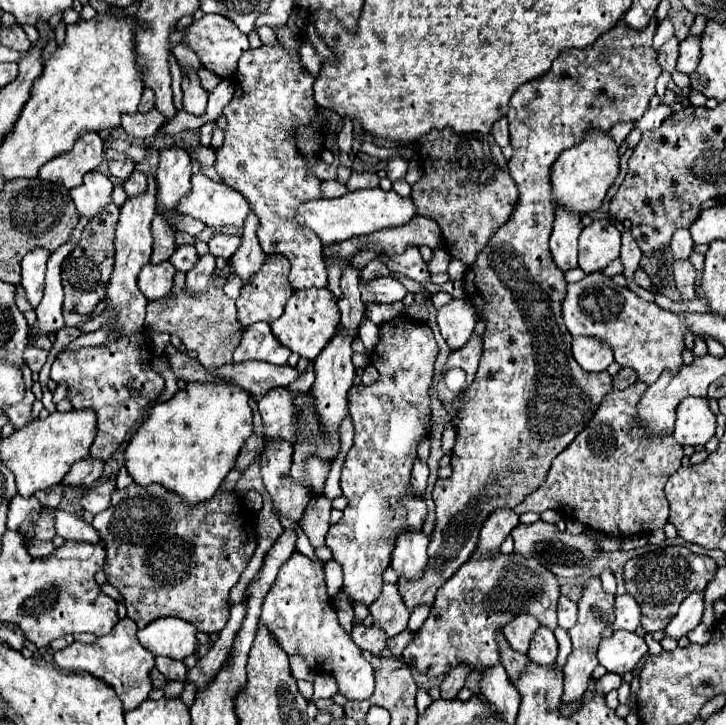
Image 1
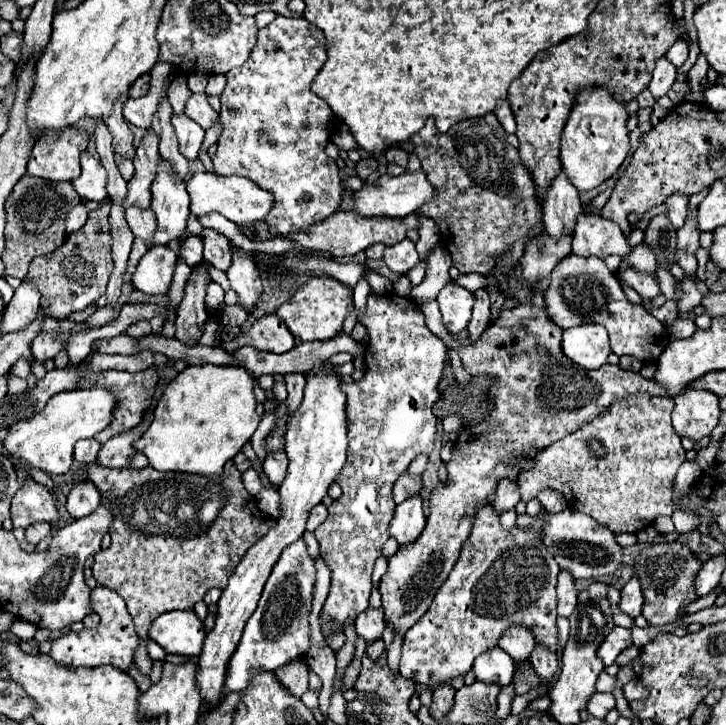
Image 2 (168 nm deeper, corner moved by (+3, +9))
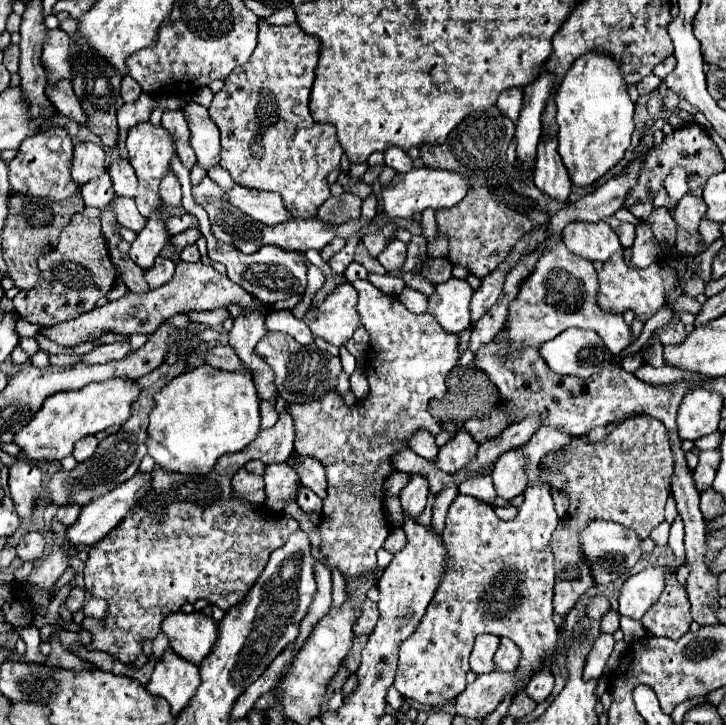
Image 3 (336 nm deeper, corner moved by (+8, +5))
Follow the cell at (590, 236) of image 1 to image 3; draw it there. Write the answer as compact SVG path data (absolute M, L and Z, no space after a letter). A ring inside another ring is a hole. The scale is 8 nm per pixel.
M573 222L563 230L565 246L591 262L607 262L611 254L623 252L617 234L609 228L607 222Z

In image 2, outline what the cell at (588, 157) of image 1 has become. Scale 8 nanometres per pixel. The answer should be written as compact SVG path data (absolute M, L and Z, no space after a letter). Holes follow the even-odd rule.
M586 88L578 94L576 104L562 132L560 162L562 162L562 172L580 192L598 188L604 180L614 176L616 170L622 166L630 150L626 120L628 120L628 114L624 110L624 104L616 102L608 94L608 90Z

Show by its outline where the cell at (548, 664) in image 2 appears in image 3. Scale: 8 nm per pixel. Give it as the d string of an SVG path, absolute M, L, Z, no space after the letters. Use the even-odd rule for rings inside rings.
M545 670L535 672L525 688L527 696L531 696L531 700L535 702L543 702L551 694L551 690L553 690L553 674Z

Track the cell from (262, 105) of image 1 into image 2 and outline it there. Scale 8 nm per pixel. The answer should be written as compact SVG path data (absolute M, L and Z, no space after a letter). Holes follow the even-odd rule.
M280 14L272 24L258 30L258 40L250 52L250 58L240 68L232 68L232 72L226 74L228 84L220 96L220 122L224 130L218 138L218 150L212 156L214 172L218 176L250 178L262 190L272 192L272 210L264 218L272 236L308 230L316 222L334 214L342 202L338 166L324 152L332 136L330 132L334 130L334 112L310 90L314 76L326 62L324 46L326 38L320 28L310 24L306 18L286 18Z

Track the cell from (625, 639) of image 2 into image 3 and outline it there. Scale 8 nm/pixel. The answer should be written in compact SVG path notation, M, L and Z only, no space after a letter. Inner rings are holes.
M599 634L595 640L591 652L587 654L585 668L583 668L583 680L597 680L603 676L603 666L609 660L609 654L613 652L613 634Z

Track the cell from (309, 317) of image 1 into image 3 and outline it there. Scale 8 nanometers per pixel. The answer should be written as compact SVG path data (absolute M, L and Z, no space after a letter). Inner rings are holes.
M343 282L323 300L321 306L311 308L303 320L311 328L313 336L319 336L335 346L343 346L353 332L361 328L355 304L355 288L349 282Z

